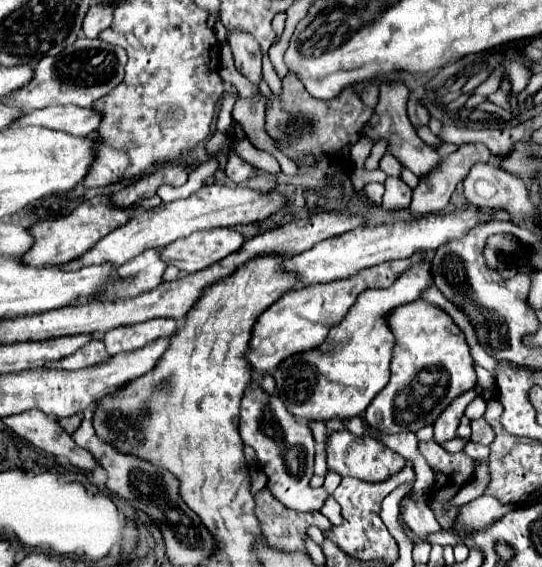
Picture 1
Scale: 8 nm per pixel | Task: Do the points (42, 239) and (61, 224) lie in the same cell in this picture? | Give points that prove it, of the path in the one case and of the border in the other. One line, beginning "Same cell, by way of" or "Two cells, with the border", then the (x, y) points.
Same cell, by way of (53, 236)

